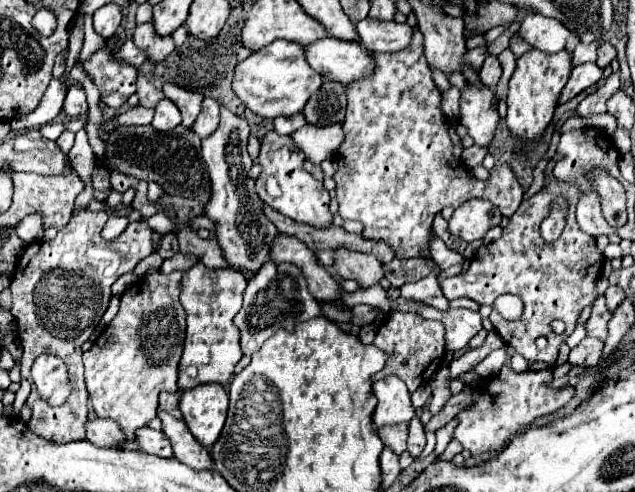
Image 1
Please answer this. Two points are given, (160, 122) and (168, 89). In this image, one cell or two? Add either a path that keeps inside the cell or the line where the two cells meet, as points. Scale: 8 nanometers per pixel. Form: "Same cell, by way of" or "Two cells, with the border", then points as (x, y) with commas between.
Two cells, with the border (164, 97), (167, 97), (170, 101), (173, 101), (174, 105), (177, 106), (177, 108), (181, 111), (181, 124)

